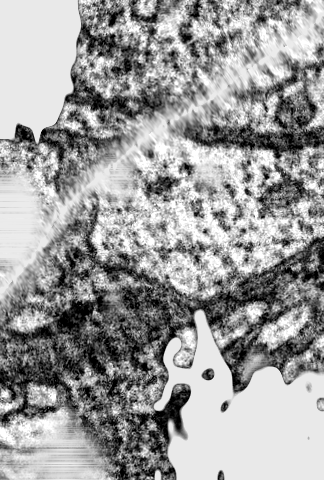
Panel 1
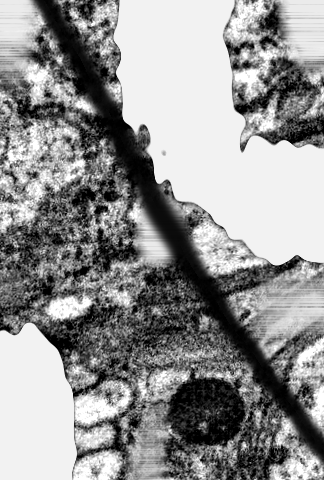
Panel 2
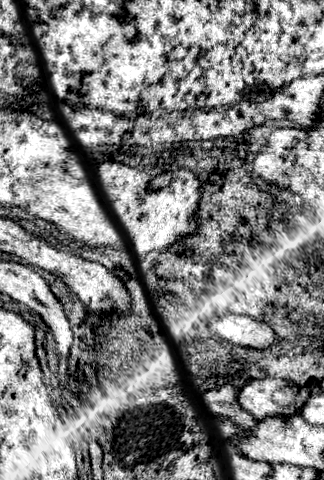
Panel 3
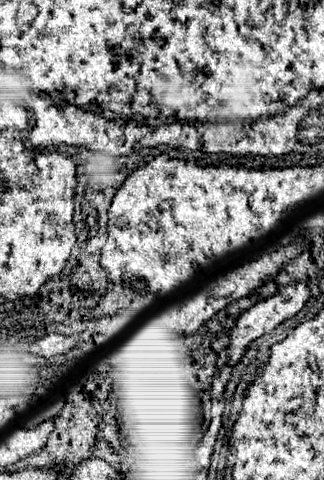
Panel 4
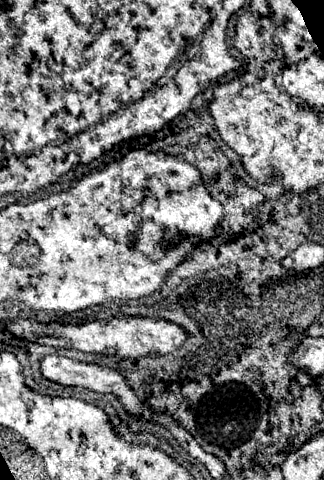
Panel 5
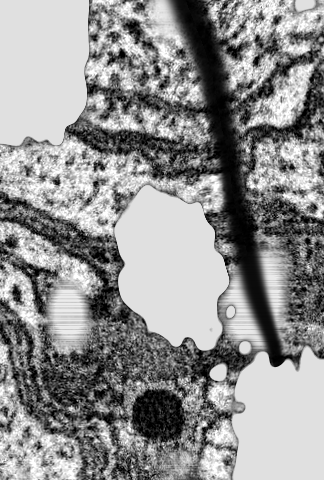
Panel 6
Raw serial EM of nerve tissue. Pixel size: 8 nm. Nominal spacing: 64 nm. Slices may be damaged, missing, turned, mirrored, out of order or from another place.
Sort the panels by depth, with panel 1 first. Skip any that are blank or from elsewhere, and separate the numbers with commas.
1, 4, 5, 2, 3, 6

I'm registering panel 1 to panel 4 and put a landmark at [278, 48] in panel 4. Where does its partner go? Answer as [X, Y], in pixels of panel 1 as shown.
[260, 41]

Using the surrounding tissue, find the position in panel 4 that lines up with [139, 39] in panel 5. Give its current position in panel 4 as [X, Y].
[101, 67]

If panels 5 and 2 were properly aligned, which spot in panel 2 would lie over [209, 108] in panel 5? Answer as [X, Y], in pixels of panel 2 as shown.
[82, 130]

